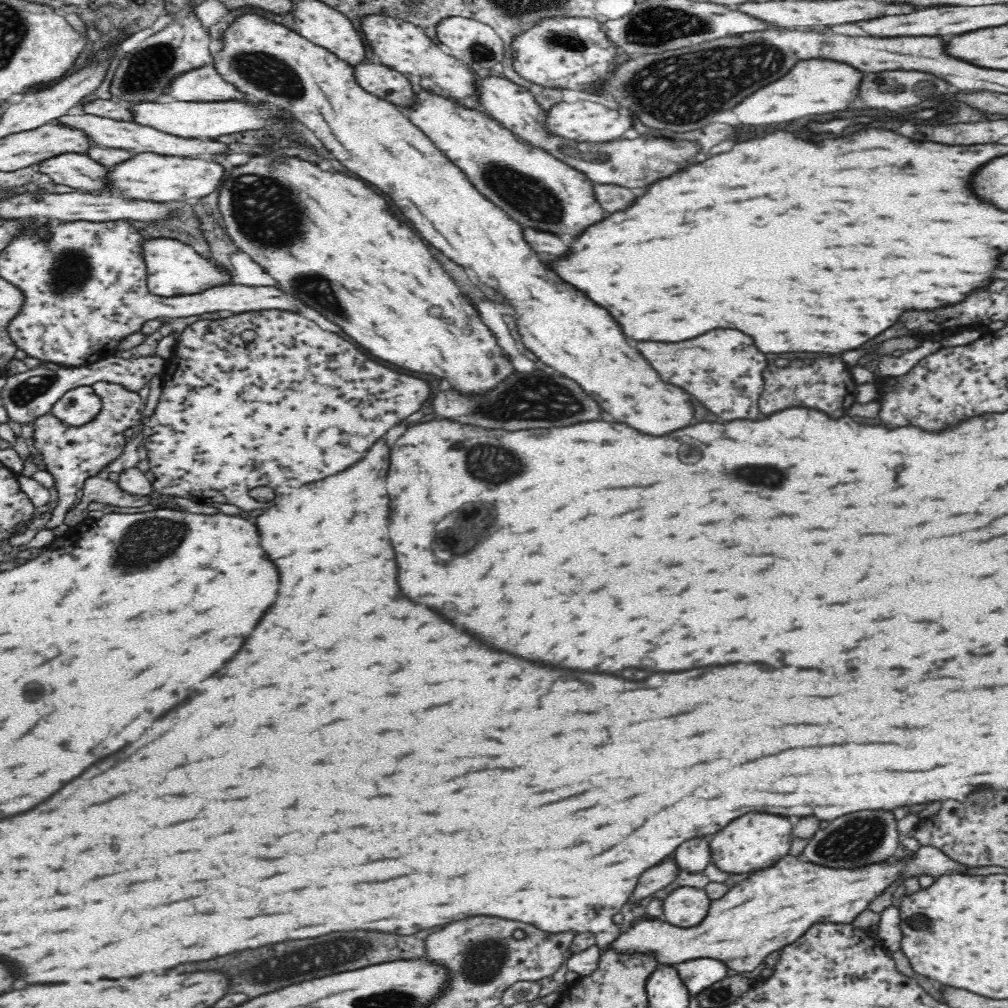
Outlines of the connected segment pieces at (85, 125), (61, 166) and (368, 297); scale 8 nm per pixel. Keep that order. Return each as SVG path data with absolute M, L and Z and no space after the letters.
M82 114L82 116L62 116L60 120L54 120L54 124L72 128L72 130L82 130L82 134L90 140L90 144L96 146L104 146L104 148L122 148L122 150L136 150L138 154L142 152L154 152L160 156L180 156L180 158L188 158L192 154L222 154L222 150L226 152L226 146L212 142L212 140L202 140L202 138L178 138L178 136L170 136L164 132L158 132L154 128L146 128L134 122L122 122L122 120L110 120L110 118L100 118L100 116L90 116L90 114Z
M80 152L52 156L38 164L38 172L50 176L52 182L84 190L100 190L100 178L104 178L104 170L108 168L102 168L98 162L90 160L90 156Z
M260 152L254 154L252 160L244 162L242 166L234 168L234 172L222 180L220 184L220 192L218 192L218 210L224 218L224 232L234 240L234 244L238 246L238 250L246 252L248 256L252 256L252 260L256 260L274 280L278 280L278 288L282 288L284 292L290 292L292 296L296 296L298 300L302 300L304 304L312 306L314 310L330 316L338 326L342 326L342 330L354 338L360 346L364 346L366 350L374 352L374 356L378 356L380 360L388 360L390 364L396 364L400 368L408 368L408 370L416 370L416 372L426 372L426 374L434 374L440 378L448 378L456 390L462 390L466 394L470 392L484 392L492 386L496 386L502 378L506 378L508 374L512 374L512 364L502 356L500 346L496 344L492 332L488 330L488 326L484 326L484 322L480 320L480 316L476 314L476 310L462 298L460 288L454 284L452 278L446 276L446 272L440 268L438 262L432 264L432 254L426 248L426 244L414 236L412 228L402 222L400 218L396 218L384 196L376 194L366 182L344 176L340 172L326 172L320 170L318 164L310 164L308 160L302 160L298 156L294 156L294 152Z

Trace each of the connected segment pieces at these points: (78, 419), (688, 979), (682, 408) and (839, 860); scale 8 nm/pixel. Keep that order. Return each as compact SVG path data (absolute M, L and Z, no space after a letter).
M78 386L68 390L52 408L52 414L70 426L82 426L92 422L102 408L102 400L96 386Z
M700 958L700 960L690 960L684 964L674 966L678 972L680 982L688 990L690 996L702 994L706 988L712 984L720 982L728 974L728 966L724 962L712 960L712 958Z
M258 12L240 14L224 30L222 44L224 48L212 54L212 66L220 78L234 84L240 94L246 94L244 100L274 104L276 108L290 112L296 122L306 124L316 134L322 146L340 164L346 162L342 164L344 168L386 192L424 240L442 250L454 262L466 268L472 266L486 286L508 298L516 312L522 314L522 320L518 322L522 340L544 364L552 366L568 378L574 378L588 394L596 398L596 402L606 412L614 416L616 422L626 422L644 434L664 436L668 432L690 426L694 418L692 396L688 396L684 388L676 388L668 382L662 384L658 372L640 356L640 352L628 346L620 326L610 318L610 314L576 292L576 288L562 282L554 272L544 268L540 258L524 244L524 232L520 230L522 226L512 222L506 212L484 198L468 180L468 176L450 158L446 158L446 154L436 148L434 142L420 128L416 128L400 108L388 100L382 100L380 96L366 92L354 78L352 64L340 60L340 56L328 48L304 40L294 30L276 24Z
M860 810L830 820L824 828L816 830L812 840L808 840L808 844L804 846L802 860L826 868L864 868L894 858L894 852L898 850L898 840L898 818L892 810Z

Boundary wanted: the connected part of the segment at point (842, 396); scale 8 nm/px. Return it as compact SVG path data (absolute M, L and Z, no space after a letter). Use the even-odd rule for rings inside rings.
M824 356L824 358L794 358L784 368L782 366L768 366L764 368L764 392L760 394L758 406L762 414L770 414L782 408L790 406L802 406L802 408L814 408L828 412L834 420L844 416L844 412L854 404L856 396L856 384L850 378L850 372L846 364L836 356ZM848 388L854 388L854 394L848 392Z

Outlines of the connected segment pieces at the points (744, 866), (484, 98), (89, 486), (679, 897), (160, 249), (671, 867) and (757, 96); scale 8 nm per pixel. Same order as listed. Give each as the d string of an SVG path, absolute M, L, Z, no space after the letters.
M742 816L732 820L726 828L716 832L710 838L712 848L712 862L728 872L728 874L740 874L740 872L756 872L768 866L774 866L782 856L788 856L790 850L790 838L792 836L792 822L776 816Z
M484 76L474 80L476 86L476 98L480 98L480 104L484 106L486 114L494 120L498 120L504 128L512 130L526 142L544 148L558 160L564 160L568 166L584 172L594 184L620 184L626 188L642 188L652 184L656 178L670 176L672 172L684 168L688 164L688 158L696 154L696 144L688 142L670 142L670 140L658 140L652 136L640 136L634 140L614 140L604 144L586 144L586 142L574 142L550 136L544 128L546 122L546 110L540 108L540 104L534 100L534 94L504 78L504 76Z
M94 476L94 478L88 478L82 488L82 508L86 508L90 502L100 502L106 506L140 508L140 506L148 506L150 498L128 494L118 486L118 482L110 482L106 476Z
M678 886L662 900L664 920L680 928L690 928L702 922L708 914L708 906L710 896L694 886Z
M150 238L142 242L142 256L146 262L146 280L152 294L162 298L180 298L208 292L220 286L234 286L234 276L218 268L218 262L212 262L200 256L190 244L184 244L174 238Z
M664 860L652 868L648 868L648 872L644 872L644 876L640 876L640 884L636 886L632 898L646 898L662 888L666 888L670 882L676 880L676 876L680 874L680 868L674 860Z
M806 60L796 64L784 78L744 98L740 104L732 108L732 114L736 114L742 124L752 126L752 124L780 124L810 114L846 110L846 104L854 96L854 88L858 86L860 76L862 76L860 72L852 70L846 64L836 64L828 60Z

